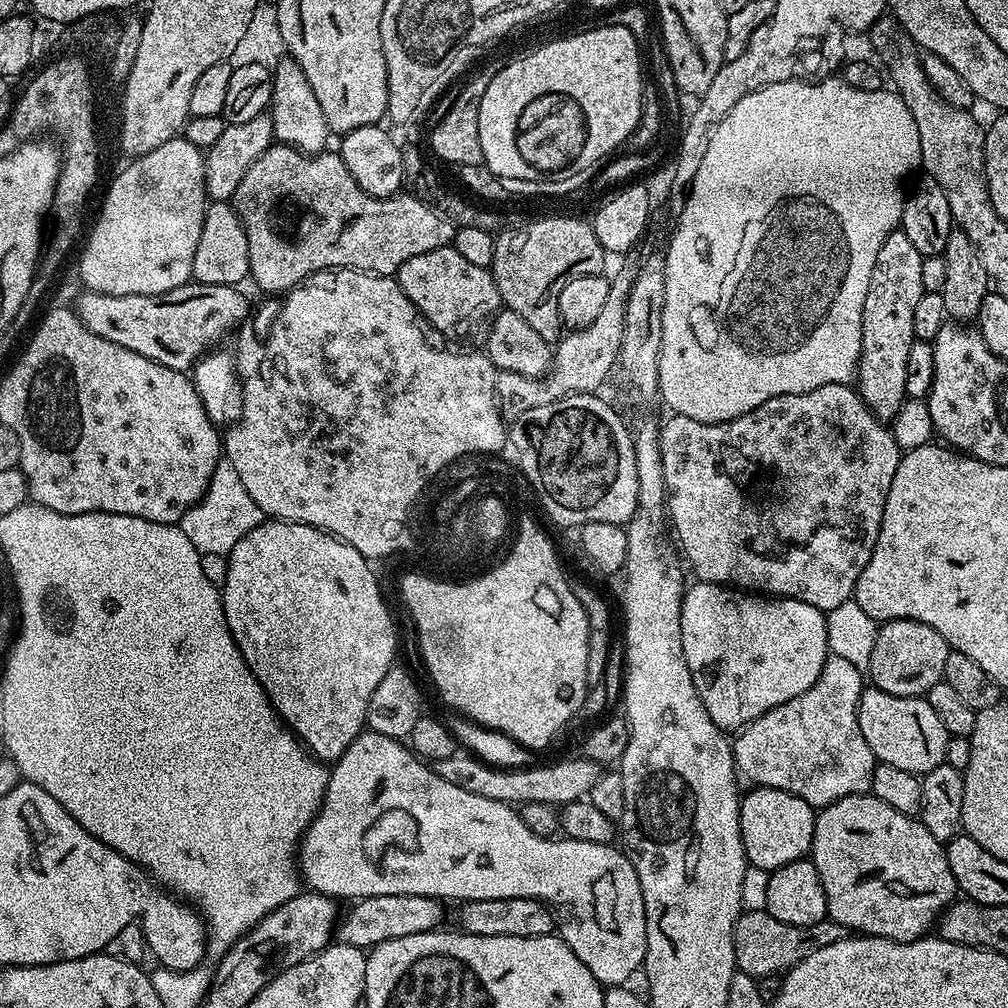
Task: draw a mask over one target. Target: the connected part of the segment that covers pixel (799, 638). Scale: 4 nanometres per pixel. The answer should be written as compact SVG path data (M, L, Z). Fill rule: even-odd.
M696 582L693 585L693 588L691 585L685 591L682 610L680 611L682 650L684 651L686 666L690 670L694 686L702 698L702 706L706 706L706 714L710 714L710 718L720 729L729 730L728 728L732 728L731 730L739 730L744 725L757 720L762 714L774 710L774 706L782 706L782 702L790 702L790 698L798 698L803 692L810 690L810 686L814 686L824 661L830 655L830 649L828 649L828 624L824 621L827 620L825 613L818 611L814 606L806 606L806 602L798 602L787 598L769 598L764 594L749 594L747 591L737 590L722 584Z

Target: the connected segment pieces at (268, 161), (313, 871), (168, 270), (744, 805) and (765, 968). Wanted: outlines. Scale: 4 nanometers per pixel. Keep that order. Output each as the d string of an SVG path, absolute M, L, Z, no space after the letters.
M273 143L242 174L230 201L244 227L248 243L248 270L251 279L264 292L287 293L316 272L353 268L376 276L395 277L400 267L418 254L445 247L454 235L454 226L411 194L371 196L354 182L346 162L335 151L315 154L302 152L289 144Z
M371 730L360 733L350 746L340 755L339 760L331 765L328 778L328 789L320 811L312 819L312 825L304 833L298 849L298 871L303 883L313 892L321 892L324 896L341 898L363 898L381 896L382 894L406 894L407 896L434 896L441 902L456 900L485 900L486 898L522 898L534 896L537 900L555 909L554 916L558 921L558 935L566 941L570 950L578 954L578 958L594 974L604 986L624 986L629 983L632 975L641 971L646 954L646 906L642 886L638 882L638 874L630 863L627 855L619 847L612 844L595 844L567 838L545 838L534 834L530 826L520 817L519 811L511 804L503 804L490 798L482 798L478 794L470 794L470 790L462 790L454 786L454 782L446 782L425 761L421 760L407 743L390 738L386 734L378 734Z
M177 138L162 142L154 150L150 150L144 156L137 156L112 180L108 193L104 196L104 205L100 208L100 217L84 244L84 253L80 256L80 280L83 287L90 292L101 292L107 296L157 296L163 292L169 292L175 288L189 283L194 262L194 250L198 248L198 238L202 234L202 222L204 221L204 209L209 203L210 197L204 190L204 157L205 153L196 148L189 140Z
M759 786L751 790L753 792L745 791L740 801L740 833L749 865L770 874L776 868L805 859L812 851L816 825L816 812L812 805L786 790Z
M766 910L741 911L740 917L736 919L736 925L732 927L736 967L746 975L757 978L776 973L783 974L798 962L802 962L802 958L806 958L814 950L830 946L830 942L838 942L845 939L845 936L846 929L827 918L814 926L803 928L778 922L778 918L774 918Z

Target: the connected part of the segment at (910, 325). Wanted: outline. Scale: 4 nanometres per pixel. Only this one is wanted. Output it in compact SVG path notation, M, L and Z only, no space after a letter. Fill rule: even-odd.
M897 230L882 242L878 259L874 261L874 274L870 274L870 290L866 290L866 302L862 306L862 346L854 384L865 406L883 422L895 421L906 399L906 358L916 339L914 309L918 298L925 294L922 286L924 258L914 242L910 242L902 230Z

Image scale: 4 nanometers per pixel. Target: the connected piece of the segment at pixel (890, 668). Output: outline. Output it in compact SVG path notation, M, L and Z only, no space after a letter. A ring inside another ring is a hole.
M885 620L876 629L874 650L866 672L871 683L886 694L923 697L944 678L950 649L942 634L917 620Z

